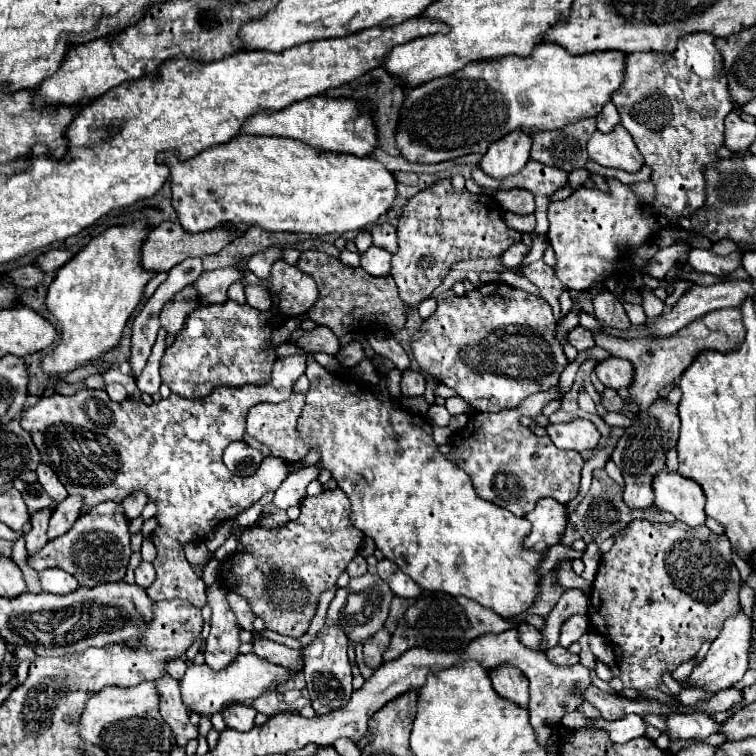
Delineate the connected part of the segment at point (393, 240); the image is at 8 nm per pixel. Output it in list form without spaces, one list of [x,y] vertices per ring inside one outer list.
[[[385,222],[385,224],[379,224],[373,228],[371,232],[373,236],[373,244],[379,246],[379,248],[385,248],[387,252],[395,254],[397,252],[397,234],[395,234],[395,226]]]

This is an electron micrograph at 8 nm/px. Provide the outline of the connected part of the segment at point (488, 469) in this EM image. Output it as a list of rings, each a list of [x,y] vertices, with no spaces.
[[[559,384],[551,386],[549,396],[532,394],[524,400],[517,410],[503,410],[497,414],[473,412],[467,420],[467,426],[457,430],[451,438],[449,458],[463,468],[483,500],[489,500],[501,508],[507,508],[515,516],[525,516],[535,508],[539,498],[555,498],[561,504],[567,504],[579,494],[579,480],[583,460],[573,450],[559,450],[549,436],[535,436],[531,428],[519,424],[522,416],[534,417],[555,398],[561,398],[563,392]]]

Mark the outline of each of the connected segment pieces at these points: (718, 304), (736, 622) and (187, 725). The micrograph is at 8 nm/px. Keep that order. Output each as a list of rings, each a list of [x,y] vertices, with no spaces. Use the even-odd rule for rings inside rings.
[[[725,280],[725,282],[713,284],[713,286],[699,286],[699,284],[695,284],[691,290],[687,290],[681,296],[681,300],[671,308],[669,314],[663,314],[663,316],[655,318],[655,322],[645,322],[641,328],[649,336],[671,336],[671,334],[679,332],[683,326],[687,326],[689,322],[693,322],[693,320],[709,314],[709,312],[715,312],[715,310],[721,310],[721,308],[739,306],[739,300],[743,300],[745,294],[755,298],[755,290],[751,288],[749,280]]]
[[[743,608],[735,616],[729,616],[723,622],[721,634],[711,644],[705,660],[699,666],[693,668],[693,672],[691,672],[691,686],[703,688],[703,690],[711,690],[711,692],[735,686],[743,678],[743,674],[749,670],[749,648],[753,644],[751,634],[753,634],[753,618],[747,616],[743,612]]]
[[[169,674],[155,680],[157,692],[159,692],[159,714],[171,730],[175,732],[177,746],[185,746],[191,738],[197,738],[197,726],[191,724],[191,718],[187,716],[187,710],[183,708],[183,702],[179,700],[179,684]]]

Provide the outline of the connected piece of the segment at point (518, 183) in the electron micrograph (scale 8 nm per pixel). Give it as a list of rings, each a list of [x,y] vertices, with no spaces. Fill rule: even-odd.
[[[529,160],[523,168],[523,172],[519,172],[519,176],[511,176],[511,180],[491,180],[483,170],[475,168],[473,170],[473,180],[485,188],[485,190],[503,190],[503,188],[527,188],[529,192],[533,192],[535,200],[537,200],[537,226],[535,226],[535,234],[545,234],[549,228],[549,220],[547,220],[547,206],[551,202],[551,196],[561,190],[563,186],[567,186],[567,172],[563,172],[561,168],[551,168],[545,164],[539,164],[535,160]]]

